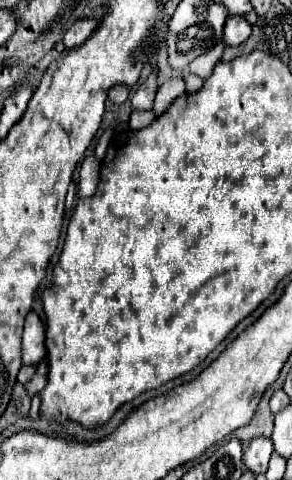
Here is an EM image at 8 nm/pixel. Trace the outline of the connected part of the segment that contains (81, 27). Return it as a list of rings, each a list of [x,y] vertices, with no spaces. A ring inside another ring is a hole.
[[[93,18],[77,20],[77,22],[65,32],[63,44],[65,44],[69,50],[75,50],[75,48],[79,48],[85,40],[89,40],[95,30],[97,30],[97,22],[95,22]]]

